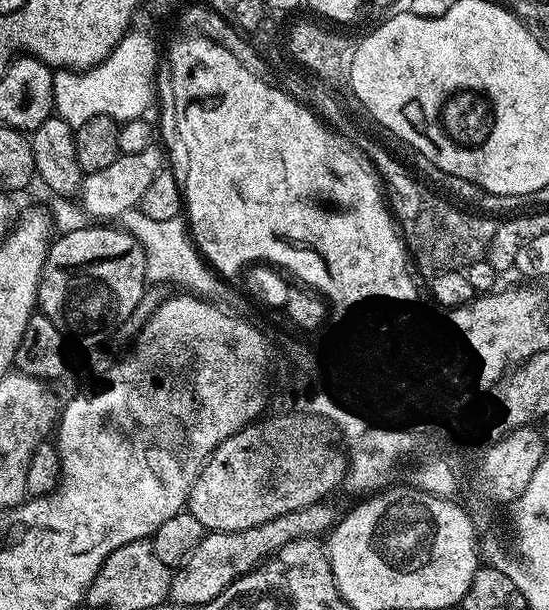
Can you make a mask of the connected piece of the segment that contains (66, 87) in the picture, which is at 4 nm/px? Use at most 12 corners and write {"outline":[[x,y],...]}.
{"outline":[[136,27],[90,69],[53,74],[71,126],[144,118],[157,45]]}

